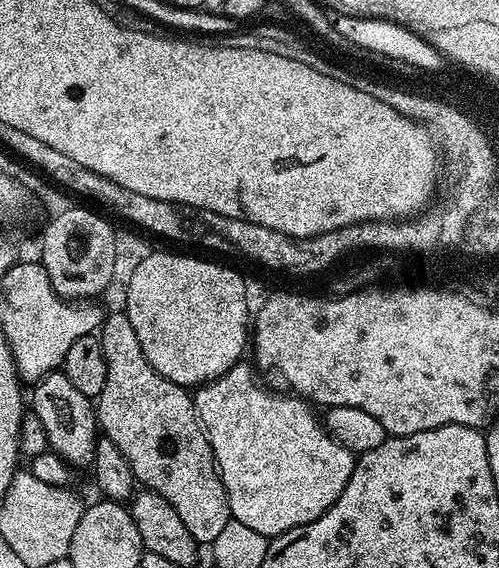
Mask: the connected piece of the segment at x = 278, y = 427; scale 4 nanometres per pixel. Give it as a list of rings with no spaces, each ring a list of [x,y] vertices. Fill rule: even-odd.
[[[236,365],[226,371],[226,375],[195,390],[196,418],[208,435],[232,512],[231,520],[246,523],[246,527],[258,531],[258,535],[271,539],[321,517],[336,502],[338,495],[342,495],[356,466],[356,457],[325,431],[321,418],[315,413],[317,410],[309,402],[284,391],[271,393],[263,389],[256,382],[257,370],[248,365]]]

